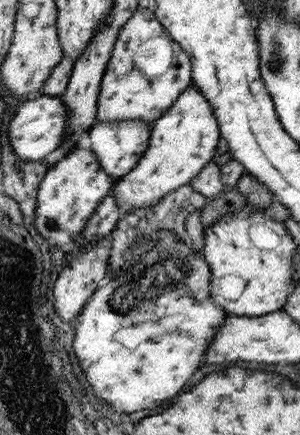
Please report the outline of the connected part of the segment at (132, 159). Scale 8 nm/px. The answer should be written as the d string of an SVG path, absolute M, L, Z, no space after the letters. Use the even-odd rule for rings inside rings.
M97 120L86 135L86 144L87 148L93 150L93 154L97 154L96 158L99 160L100 165L103 166L103 170L113 180L117 181L122 176L132 173L137 164L143 160L144 153L148 150L151 136L152 124L149 122L137 120L100 122Z

